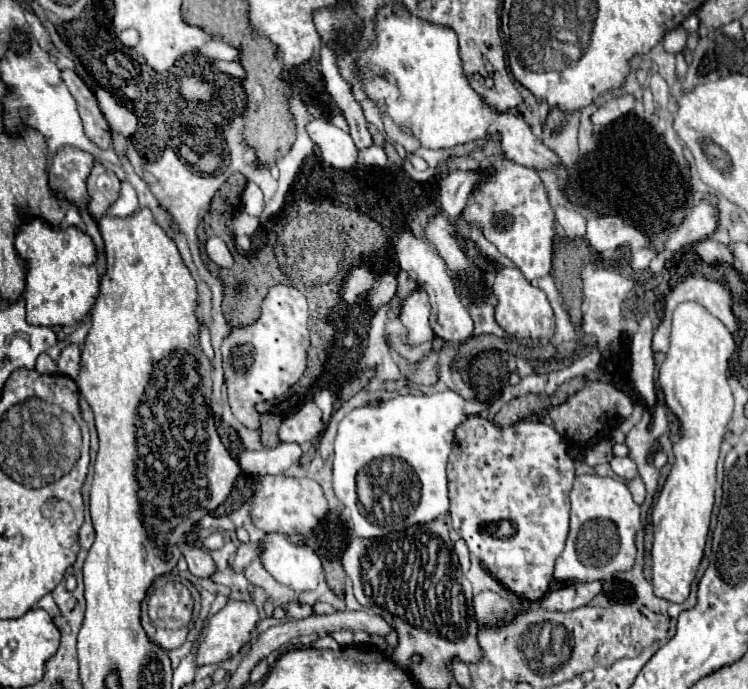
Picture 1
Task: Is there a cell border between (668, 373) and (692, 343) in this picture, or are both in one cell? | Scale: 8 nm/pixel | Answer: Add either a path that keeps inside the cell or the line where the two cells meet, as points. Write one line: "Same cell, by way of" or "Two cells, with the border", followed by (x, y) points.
Same cell, by way of (676, 370)

